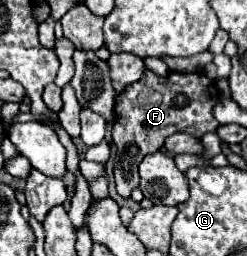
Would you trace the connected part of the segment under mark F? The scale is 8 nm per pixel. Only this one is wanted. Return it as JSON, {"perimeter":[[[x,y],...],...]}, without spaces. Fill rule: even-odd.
{"perimeter":[[[145,70],[145,76],[141,78],[141,82],[135,82],[131,86],[125,88],[125,92],[121,96],[117,96],[115,102],[115,114],[117,120],[113,124],[113,144],[117,146],[117,154],[115,154],[115,188],[117,194],[121,198],[129,198],[131,192],[135,188],[139,188],[139,164],[141,160],[151,154],[157,152],[159,148],[163,148],[163,142],[167,136],[177,134],[177,132],[187,132],[191,136],[201,138],[205,132],[215,132],[219,122],[213,116],[213,106],[217,102],[217,88],[215,82],[209,80],[203,74],[181,74],[181,72],[171,72],[169,76],[157,76],[151,70]]]}

